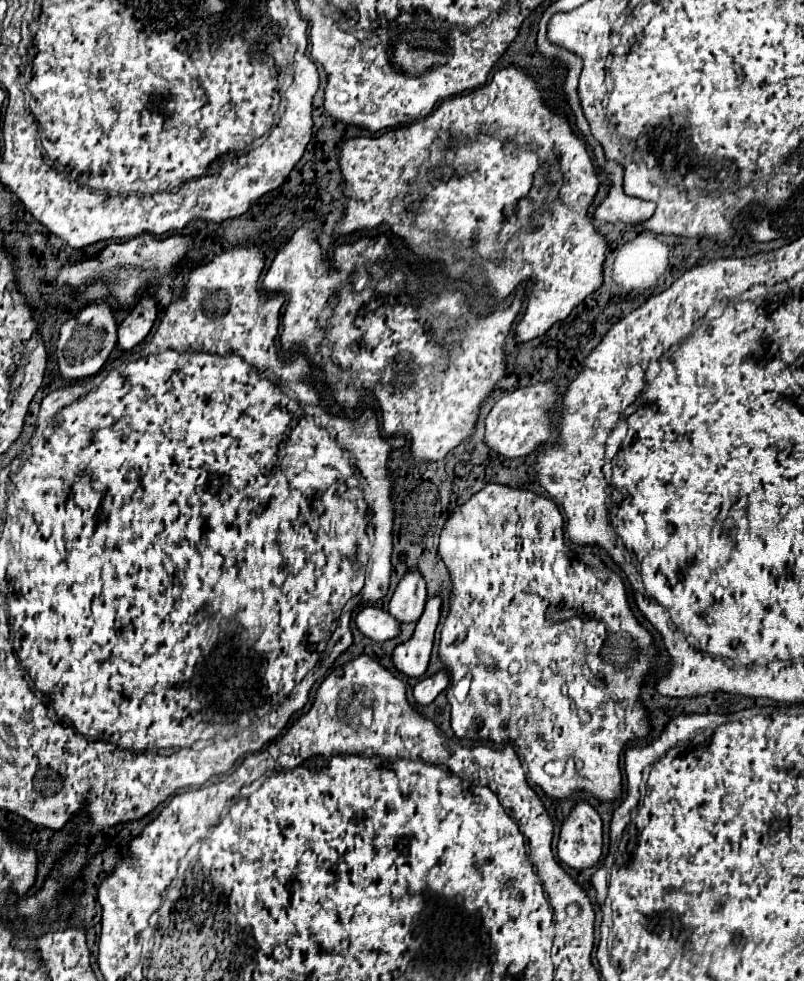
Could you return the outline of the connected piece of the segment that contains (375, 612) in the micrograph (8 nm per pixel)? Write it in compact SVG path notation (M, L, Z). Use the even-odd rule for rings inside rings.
M376 606L362 608L356 614L356 626L364 636L368 636L376 642L390 640L390 638L398 636L398 632L400 632L400 624L388 612L384 612L382 608L376 608Z

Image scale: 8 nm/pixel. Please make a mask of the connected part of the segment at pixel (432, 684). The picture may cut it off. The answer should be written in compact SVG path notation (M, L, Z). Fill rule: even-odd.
M438 672L438 674L430 676L430 678L420 680L414 686L414 700L416 700L416 704L420 704L420 706L430 704L446 686L448 686L448 676L444 672Z

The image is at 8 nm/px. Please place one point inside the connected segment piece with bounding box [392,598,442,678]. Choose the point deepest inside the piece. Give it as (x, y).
(411, 657)

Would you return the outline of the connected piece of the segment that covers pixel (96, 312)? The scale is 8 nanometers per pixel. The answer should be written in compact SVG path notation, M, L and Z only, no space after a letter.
M90 304L82 308L76 318L70 318L60 328L60 338L56 346L56 358L60 376L68 382L78 382L100 372L106 364L112 348L116 346L116 320L108 304Z

